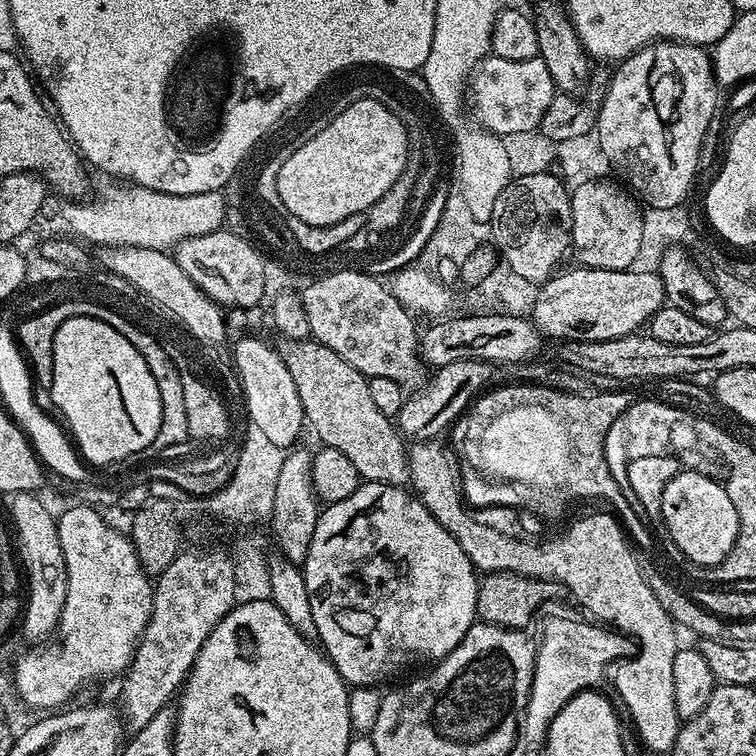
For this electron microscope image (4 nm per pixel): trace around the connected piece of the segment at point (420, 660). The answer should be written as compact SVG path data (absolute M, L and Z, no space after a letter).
M361 483L350 498L342 498L342 502L327 505L318 518L318 526L314 526L314 538L310 542L310 554L304 559L302 565L306 590L310 594L310 614L314 614L314 626L318 637L319 647L329 662L338 670L345 684L364 688L367 684L376 684L383 676L392 676L411 664L428 664L444 660L466 638L472 624L477 623L476 615L476 586L478 583L478 570L466 558L466 550L442 530L442 526L426 510L426 506L407 487L398 484Z

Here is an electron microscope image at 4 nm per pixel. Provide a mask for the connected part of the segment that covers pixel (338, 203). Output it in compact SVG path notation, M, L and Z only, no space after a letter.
M362 100L346 106L324 129L282 162L277 188L284 203L283 211L294 218L302 218L302 222L310 226L330 226L342 222L342 218L350 218L350 214L367 213L372 204L398 182L398 174L402 174L408 160L408 145L403 122L382 102Z

